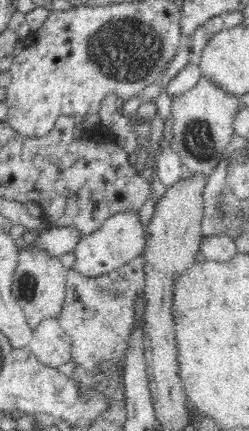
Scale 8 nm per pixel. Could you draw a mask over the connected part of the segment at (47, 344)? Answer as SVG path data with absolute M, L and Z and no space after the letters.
M44 318L33 329L33 336L27 345L33 355L46 366L56 369L71 360L71 338L57 319Z

